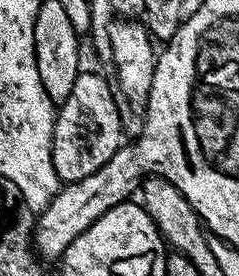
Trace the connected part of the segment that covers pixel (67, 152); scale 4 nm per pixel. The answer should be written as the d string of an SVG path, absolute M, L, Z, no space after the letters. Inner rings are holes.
M78 74L75 85L71 85L71 93L60 104L53 121L51 157L55 173L61 178L62 184L91 177L91 173L107 165L107 161L111 161L113 154L123 145L122 108L117 107L118 96L115 91L113 96L103 76L85 74Z

